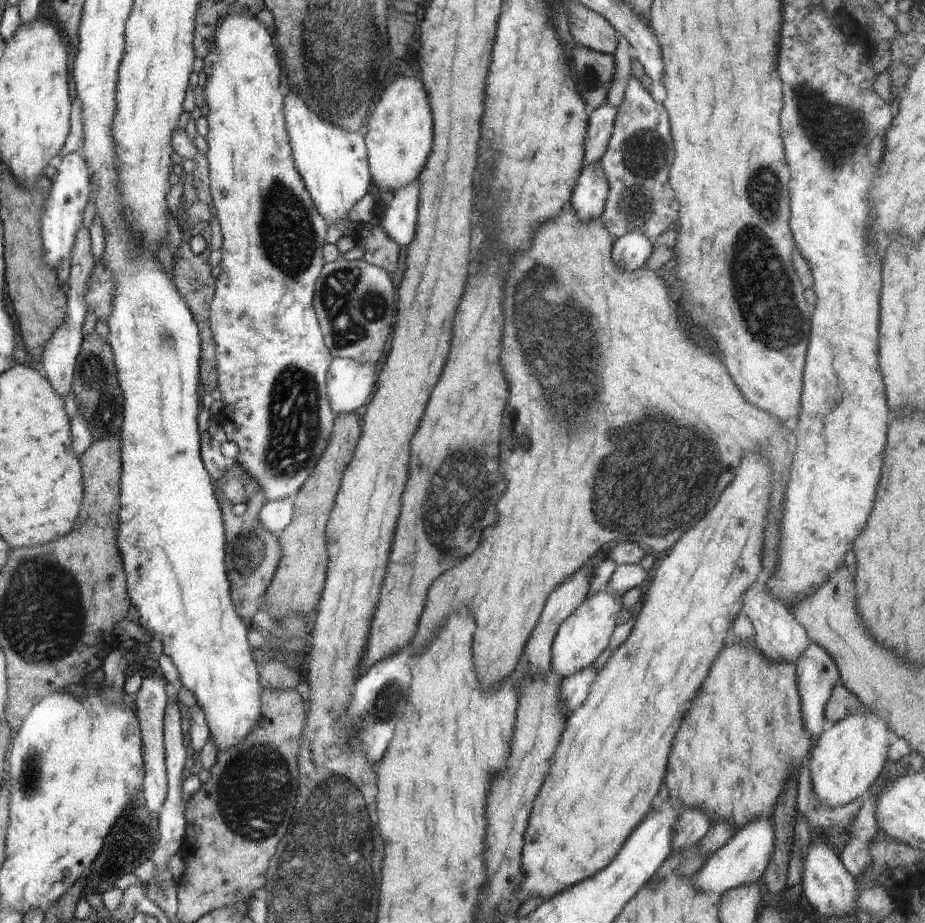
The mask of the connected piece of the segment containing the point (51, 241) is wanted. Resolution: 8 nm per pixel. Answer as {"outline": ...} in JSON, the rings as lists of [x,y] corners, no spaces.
{"outline":[[[79,151],[58,159],[55,166],[56,174],[51,179],[52,188],[50,188],[42,224],[40,224],[42,226],[40,231],[43,234],[44,260],[52,270],[56,270],[64,260],[71,258],[76,234],[83,226],[82,218],[90,198],[90,170],[84,164],[84,158],[80,156]]]}

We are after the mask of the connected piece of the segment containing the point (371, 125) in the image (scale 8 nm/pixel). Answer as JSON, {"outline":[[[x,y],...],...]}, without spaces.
{"outline":[[[398,76],[386,88],[368,116],[363,133],[375,194],[394,194],[418,179],[426,166],[433,145],[433,118],[426,90],[420,80]]]}

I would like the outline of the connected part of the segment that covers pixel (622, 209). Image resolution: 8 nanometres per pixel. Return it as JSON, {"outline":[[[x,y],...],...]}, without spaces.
{"outline":[[[631,76],[626,82],[624,100],[617,108],[616,124],[608,148],[599,162],[608,180],[608,196],[601,216],[608,234],[620,238],[628,232],[639,232],[654,242],[676,222],[678,202],[668,184],[672,158],[674,146],[668,114]]]}

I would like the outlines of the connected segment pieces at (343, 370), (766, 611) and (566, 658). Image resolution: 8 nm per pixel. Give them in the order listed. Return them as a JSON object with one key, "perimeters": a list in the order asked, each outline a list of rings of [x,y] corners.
{"perimeters":[[[[333,357],[326,374],[330,408],[337,416],[367,404],[376,387],[375,364]]],[[[754,582],[742,596],[742,613],[750,618],[755,630],[754,640],[756,648],[762,652],[762,656],[768,662],[790,662],[797,666],[802,652],[808,648],[810,643],[806,629],[796,620],[791,611],[780,602],[774,600],[772,594],[766,590],[762,582]]],[[[607,584],[604,590],[596,592],[594,596],[590,596],[588,600],[582,602],[582,604],[580,604],[566,620],[563,620],[562,624],[559,626],[558,632],[552,642],[552,658],[550,660],[550,668],[554,670],[558,676],[568,678],[568,676],[574,676],[576,672],[588,668],[588,666],[592,665],[596,658],[598,658],[598,656],[608,647],[610,636],[612,636],[614,628],[616,628],[616,625],[619,623],[618,612],[623,609],[623,604],[621,598],[614,596],[610,590],[606,590],[606,587]]]]}

